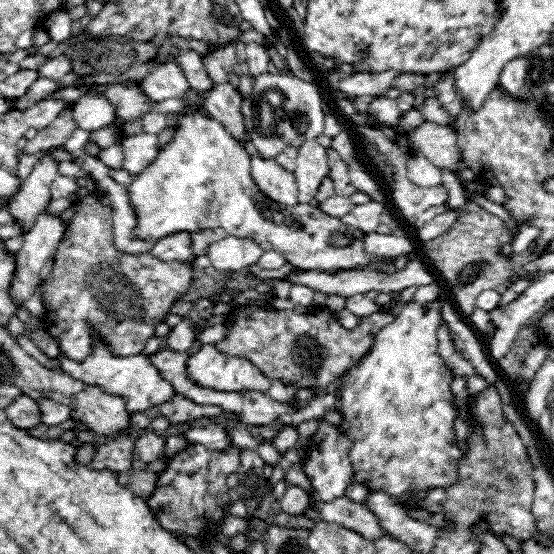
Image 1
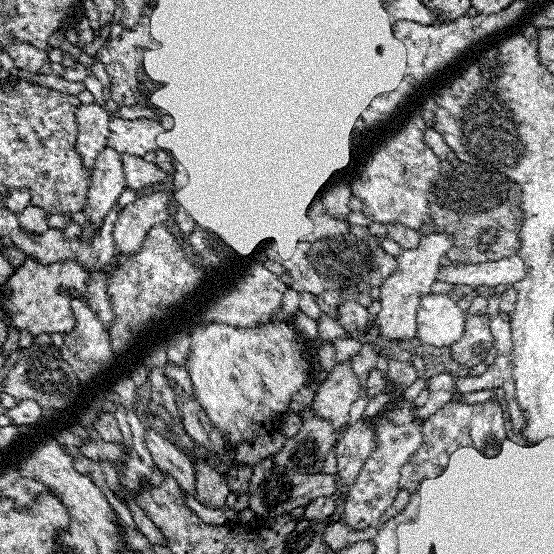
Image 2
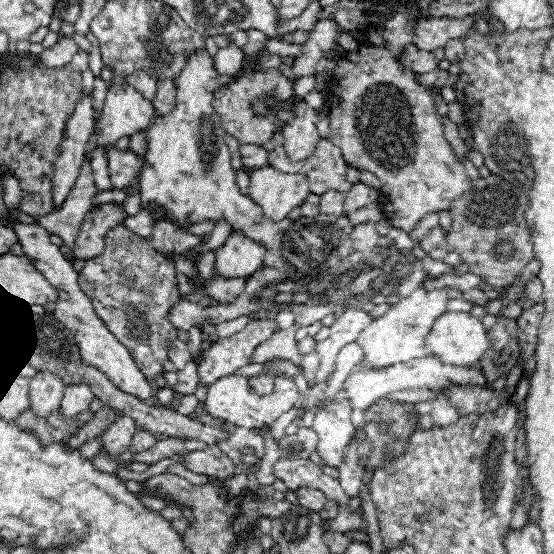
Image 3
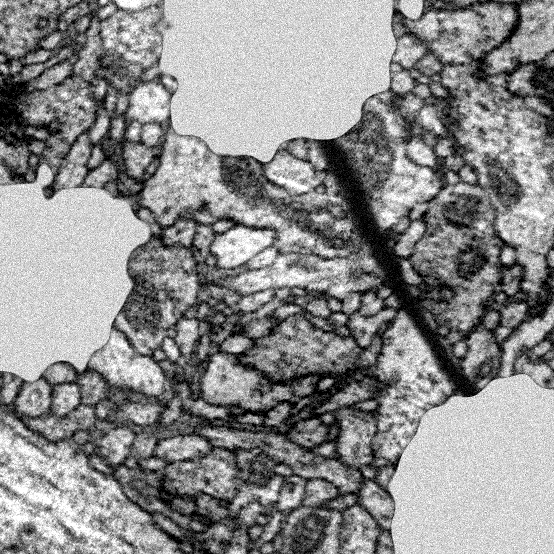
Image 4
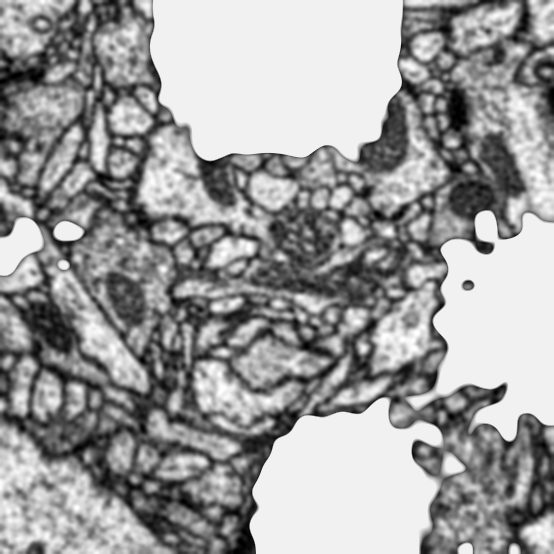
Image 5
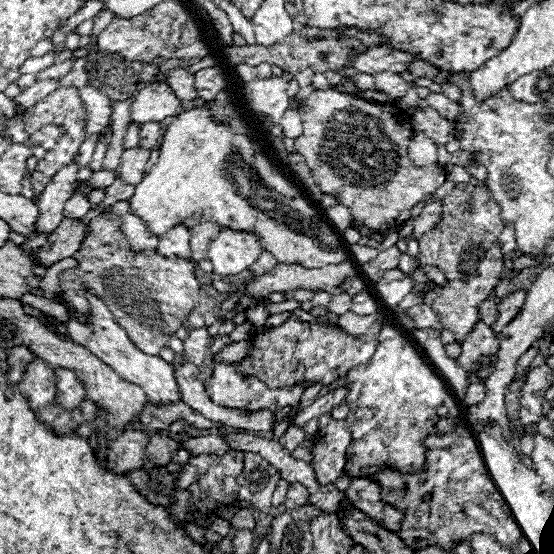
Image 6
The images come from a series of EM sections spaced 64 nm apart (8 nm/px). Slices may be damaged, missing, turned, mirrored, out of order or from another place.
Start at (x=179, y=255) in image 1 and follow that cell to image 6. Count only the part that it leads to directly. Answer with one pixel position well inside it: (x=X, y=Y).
(x=176, y=241)

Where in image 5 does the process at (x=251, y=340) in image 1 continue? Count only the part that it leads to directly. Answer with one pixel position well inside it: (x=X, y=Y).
(x=269, y=360)

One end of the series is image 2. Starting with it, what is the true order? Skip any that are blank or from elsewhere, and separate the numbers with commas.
2, 3, 5, 4, 6, 1

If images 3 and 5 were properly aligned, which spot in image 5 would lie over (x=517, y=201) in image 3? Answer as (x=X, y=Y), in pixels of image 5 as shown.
(x=497, y=195)

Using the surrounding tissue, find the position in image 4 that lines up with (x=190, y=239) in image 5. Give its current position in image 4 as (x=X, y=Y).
(x=206, y=229)

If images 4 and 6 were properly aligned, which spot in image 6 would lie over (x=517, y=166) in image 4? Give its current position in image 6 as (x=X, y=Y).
(x=522, y=163)

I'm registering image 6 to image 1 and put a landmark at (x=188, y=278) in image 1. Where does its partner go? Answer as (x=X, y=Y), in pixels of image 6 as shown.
(x=192, y=286)

